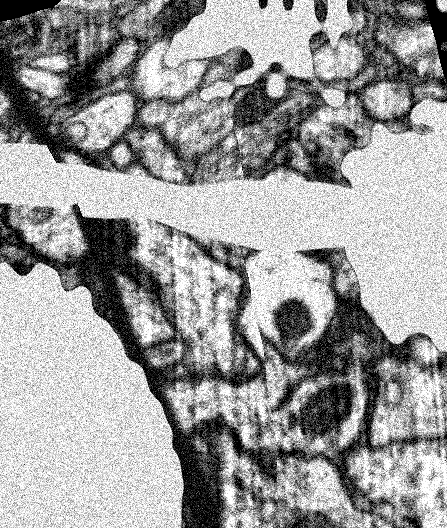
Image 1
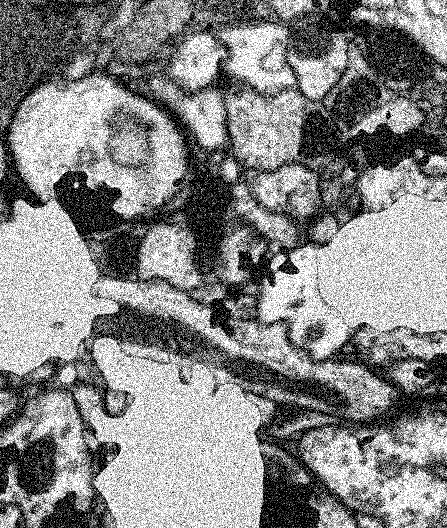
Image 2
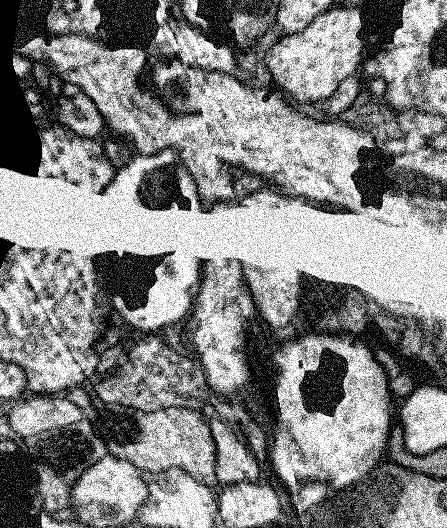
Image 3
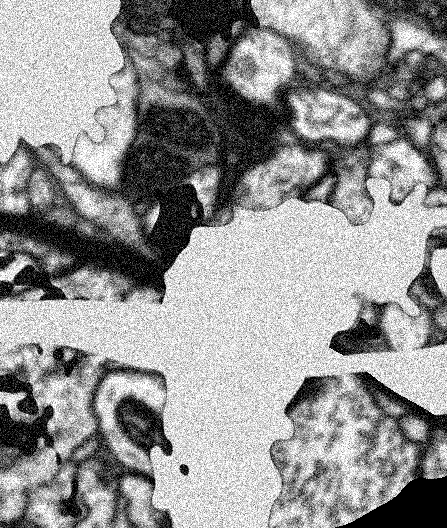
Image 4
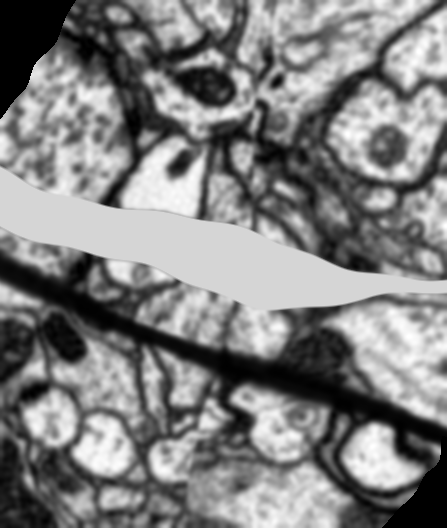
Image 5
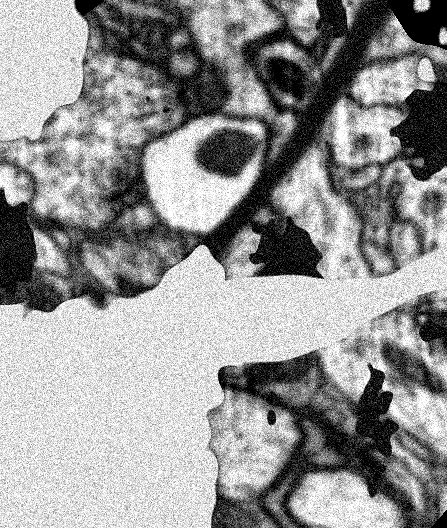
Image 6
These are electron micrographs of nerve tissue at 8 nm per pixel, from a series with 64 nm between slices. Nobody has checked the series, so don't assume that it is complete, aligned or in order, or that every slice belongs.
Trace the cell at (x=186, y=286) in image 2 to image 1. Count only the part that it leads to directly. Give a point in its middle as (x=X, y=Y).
(x=137, y=317)

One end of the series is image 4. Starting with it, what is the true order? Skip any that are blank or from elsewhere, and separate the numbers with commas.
4, 5, 1, 6, 3, 2

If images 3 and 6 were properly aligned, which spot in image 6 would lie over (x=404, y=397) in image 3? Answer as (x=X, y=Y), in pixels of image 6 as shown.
(x=311, y=465)

